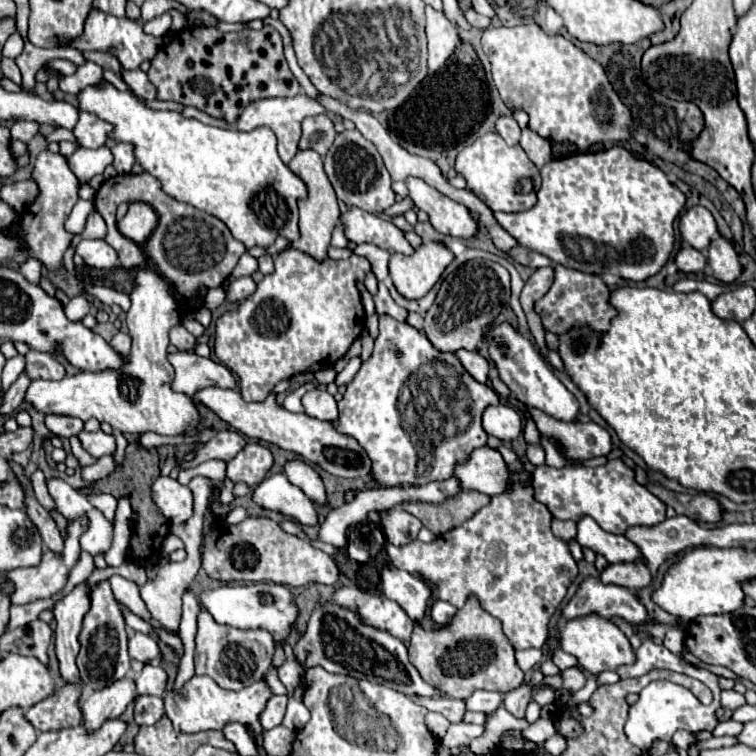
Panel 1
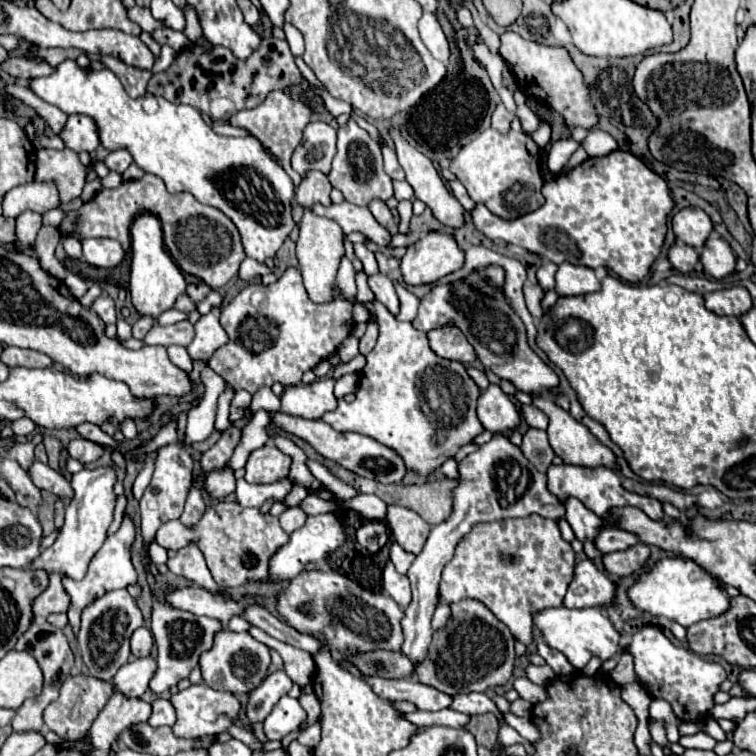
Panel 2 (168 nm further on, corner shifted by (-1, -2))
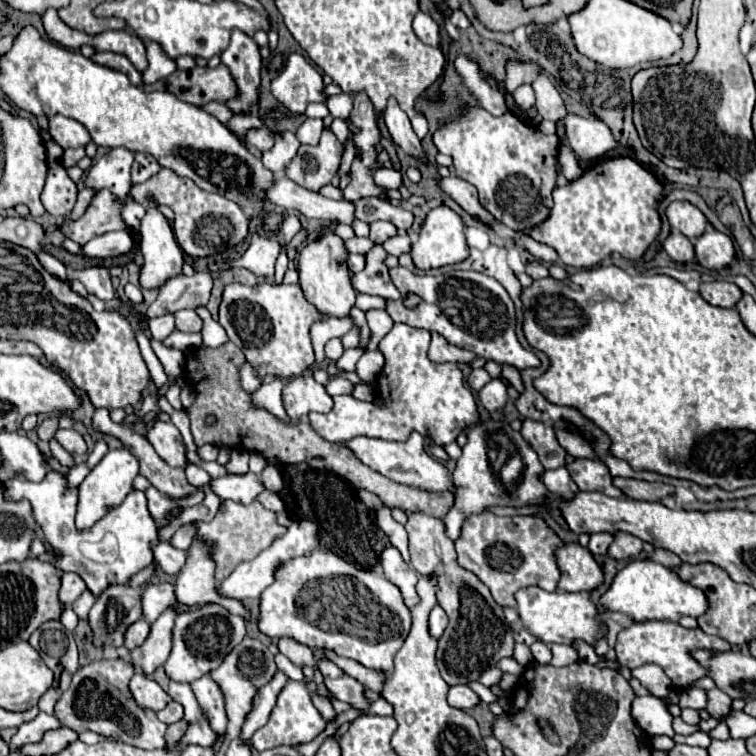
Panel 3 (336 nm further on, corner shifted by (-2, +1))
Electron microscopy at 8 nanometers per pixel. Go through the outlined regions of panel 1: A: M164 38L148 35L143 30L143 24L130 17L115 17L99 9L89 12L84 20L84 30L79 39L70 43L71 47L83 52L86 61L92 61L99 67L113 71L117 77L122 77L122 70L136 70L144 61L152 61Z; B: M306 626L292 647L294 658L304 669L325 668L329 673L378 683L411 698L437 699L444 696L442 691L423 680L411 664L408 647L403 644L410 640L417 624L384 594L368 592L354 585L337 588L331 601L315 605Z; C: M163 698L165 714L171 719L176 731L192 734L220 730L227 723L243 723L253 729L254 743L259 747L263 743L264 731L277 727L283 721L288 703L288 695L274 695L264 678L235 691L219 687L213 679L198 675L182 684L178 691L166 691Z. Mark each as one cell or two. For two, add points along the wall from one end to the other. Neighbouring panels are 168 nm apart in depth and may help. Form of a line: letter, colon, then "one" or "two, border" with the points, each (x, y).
A: two, border (83, 52), (85, 50), (100, 50), (111, 53), (118, 60), (122, 69)
B: two, border (331, 601), (339, 605), (351, 606), (364, 622), (378, 629), (386, 630), (404, 641)
C: two, border (273, 695), (266, 701), (264, 709), (259, 716), (259, 722), (264, 730)

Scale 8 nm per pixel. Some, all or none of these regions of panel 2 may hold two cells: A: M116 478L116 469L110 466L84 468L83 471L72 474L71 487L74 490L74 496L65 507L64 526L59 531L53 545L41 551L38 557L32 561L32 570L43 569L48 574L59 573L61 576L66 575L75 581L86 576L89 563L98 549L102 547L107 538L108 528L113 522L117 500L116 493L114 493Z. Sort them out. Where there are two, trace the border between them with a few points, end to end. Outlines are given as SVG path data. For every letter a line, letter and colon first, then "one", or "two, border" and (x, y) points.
A: one

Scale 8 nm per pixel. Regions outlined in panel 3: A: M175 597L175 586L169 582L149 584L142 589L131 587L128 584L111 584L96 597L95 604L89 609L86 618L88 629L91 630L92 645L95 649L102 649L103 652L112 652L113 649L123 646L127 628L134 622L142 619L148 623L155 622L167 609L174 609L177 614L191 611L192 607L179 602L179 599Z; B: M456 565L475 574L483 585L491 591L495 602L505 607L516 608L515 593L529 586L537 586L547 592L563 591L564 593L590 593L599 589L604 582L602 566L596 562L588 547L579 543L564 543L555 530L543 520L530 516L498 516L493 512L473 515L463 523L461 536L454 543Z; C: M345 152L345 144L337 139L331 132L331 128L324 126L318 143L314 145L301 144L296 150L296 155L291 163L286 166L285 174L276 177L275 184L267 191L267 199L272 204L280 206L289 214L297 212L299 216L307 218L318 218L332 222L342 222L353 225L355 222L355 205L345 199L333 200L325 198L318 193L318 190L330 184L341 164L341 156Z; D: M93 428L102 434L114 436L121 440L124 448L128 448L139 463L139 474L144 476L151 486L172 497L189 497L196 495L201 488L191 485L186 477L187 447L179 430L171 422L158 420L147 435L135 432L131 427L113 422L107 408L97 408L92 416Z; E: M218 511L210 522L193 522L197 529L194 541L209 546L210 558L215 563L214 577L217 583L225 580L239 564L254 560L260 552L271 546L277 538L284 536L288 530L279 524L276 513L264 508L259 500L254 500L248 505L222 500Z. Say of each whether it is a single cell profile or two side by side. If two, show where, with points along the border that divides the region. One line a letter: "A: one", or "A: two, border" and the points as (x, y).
A: two, border (141, 589), (140, 605), (144, 618)
B: two, border (564, 545), (561, 545), (554, 552), (559, 571), (558, 588)
C: two, border (284, 174), (303, 187), (317, 192)
D: two, border (146, 435), (146, 439), (154, 451), (168, 465), (185, 467)
E: one

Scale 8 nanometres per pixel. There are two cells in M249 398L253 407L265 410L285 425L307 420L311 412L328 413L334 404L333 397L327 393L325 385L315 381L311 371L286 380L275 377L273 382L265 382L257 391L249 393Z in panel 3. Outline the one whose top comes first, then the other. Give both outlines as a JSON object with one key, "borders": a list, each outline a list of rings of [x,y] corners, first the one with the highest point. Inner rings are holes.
{"borders":[[[[311,371],[285,380],[282,403],[292,424],[307,420],[311,412],[328,413],[334,404],[325,385],[315,381]]],[[[275,377],[273,382],[265,382],[257,391],[249,393],[251,405],[260,410],[265,410],[285,425],[290,424],[290,418],[284,410],[282,403],[282,389],[285,380]]]]}

